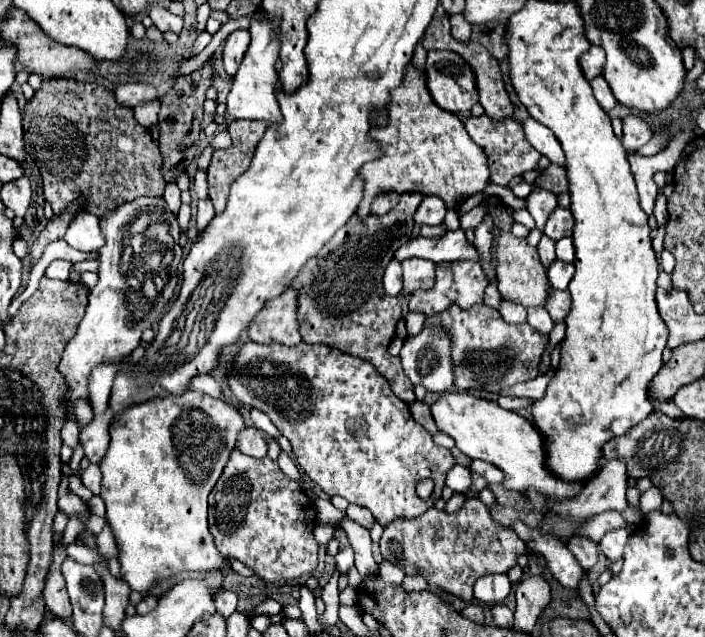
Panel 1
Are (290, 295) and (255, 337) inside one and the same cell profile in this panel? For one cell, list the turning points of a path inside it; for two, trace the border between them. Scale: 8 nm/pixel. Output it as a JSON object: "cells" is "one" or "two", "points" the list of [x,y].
{"cells":"one","points":[[263,327],[258,337]]}

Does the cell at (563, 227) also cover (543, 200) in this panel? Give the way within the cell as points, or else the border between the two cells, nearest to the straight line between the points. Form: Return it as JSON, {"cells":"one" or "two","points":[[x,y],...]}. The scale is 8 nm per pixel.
{"cells":"two","points":[[546,223],[549,219],[549,216],[552,214],[552,211],[555,211],[556,207],[559,206]]}

